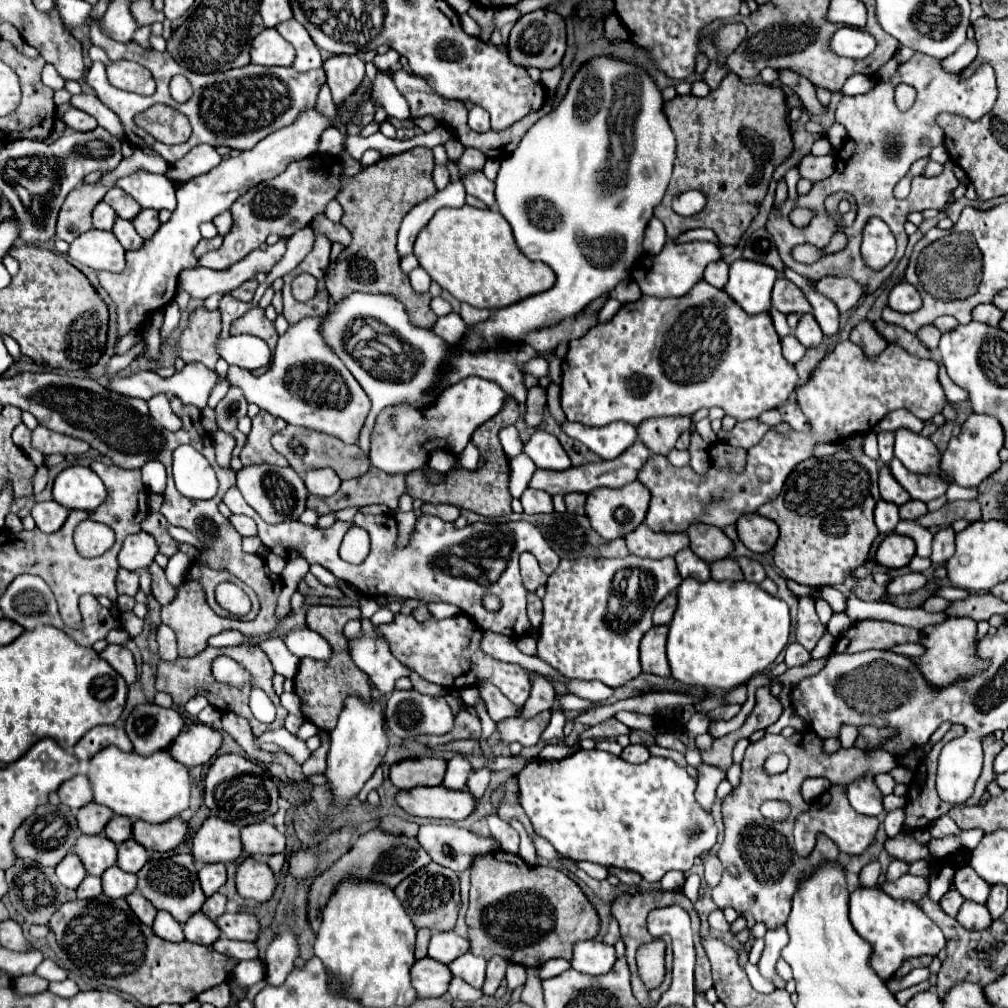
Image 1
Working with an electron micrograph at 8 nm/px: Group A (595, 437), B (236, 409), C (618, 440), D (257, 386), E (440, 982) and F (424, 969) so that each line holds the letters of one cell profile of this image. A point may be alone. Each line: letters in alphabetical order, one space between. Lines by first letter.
A C
B
D
E F

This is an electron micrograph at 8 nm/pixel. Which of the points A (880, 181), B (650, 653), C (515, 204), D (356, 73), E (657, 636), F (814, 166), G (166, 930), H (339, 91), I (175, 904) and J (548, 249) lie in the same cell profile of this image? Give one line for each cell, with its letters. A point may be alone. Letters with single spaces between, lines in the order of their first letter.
A
B E
C J
D H
F
G
I

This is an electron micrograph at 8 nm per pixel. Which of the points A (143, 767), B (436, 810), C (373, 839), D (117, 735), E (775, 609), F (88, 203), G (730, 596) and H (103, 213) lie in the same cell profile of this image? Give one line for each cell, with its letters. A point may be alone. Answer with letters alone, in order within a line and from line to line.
A
B
C
D
E G
F
H

